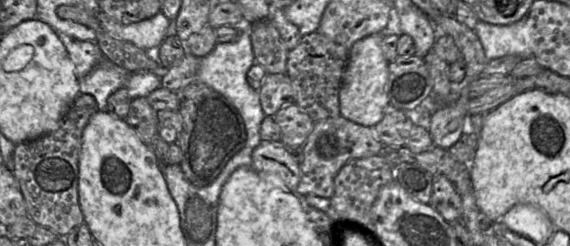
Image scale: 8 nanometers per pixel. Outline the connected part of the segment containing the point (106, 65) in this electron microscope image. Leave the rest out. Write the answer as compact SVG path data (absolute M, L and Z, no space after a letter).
M103 59L89 74L79 80L80 94L93 96L98 110L107 111L107 99L125 85L132 73L135 72L128 72L110 60Z

